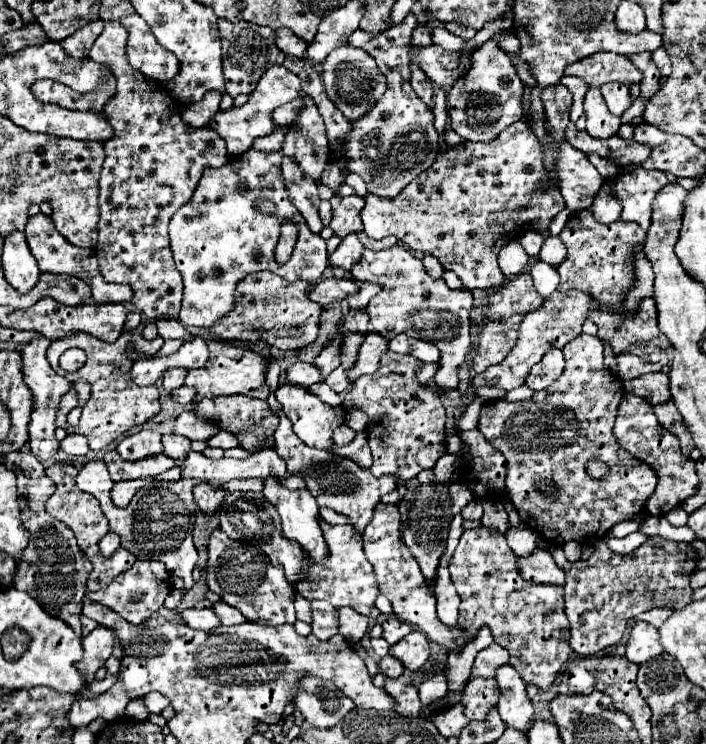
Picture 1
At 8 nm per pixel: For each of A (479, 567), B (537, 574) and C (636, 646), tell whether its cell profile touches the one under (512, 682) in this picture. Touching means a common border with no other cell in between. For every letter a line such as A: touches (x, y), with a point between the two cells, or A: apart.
A: touches (518, 673)
B: apart
C: apart

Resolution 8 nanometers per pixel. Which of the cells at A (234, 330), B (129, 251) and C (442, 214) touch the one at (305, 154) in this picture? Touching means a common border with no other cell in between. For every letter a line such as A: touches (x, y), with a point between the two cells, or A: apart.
A: touches (246, 277)
B: touches (169, 236)
C: apart

